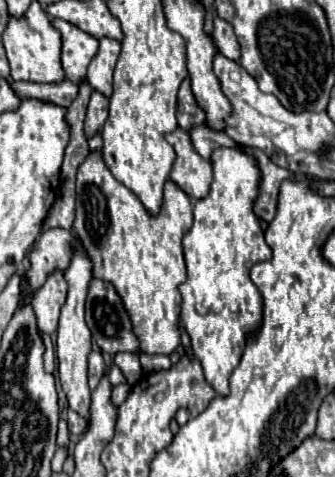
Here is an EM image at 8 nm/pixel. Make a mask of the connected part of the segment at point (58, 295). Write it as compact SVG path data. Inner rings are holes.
M56 269L48 275L46 283L32 293L32 309L38 331L52 335L58 329L58 317L66 299L66 291L68 285L64 283L64 275Z

